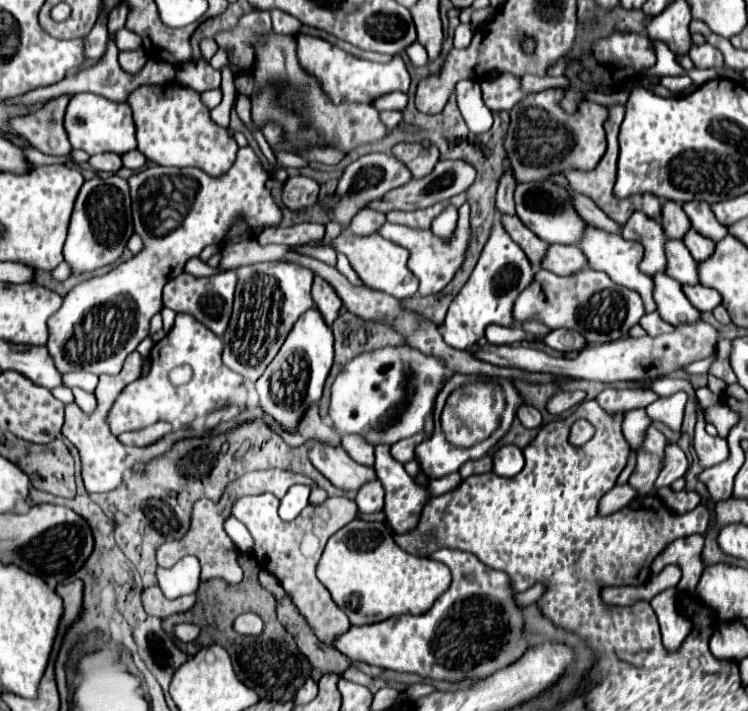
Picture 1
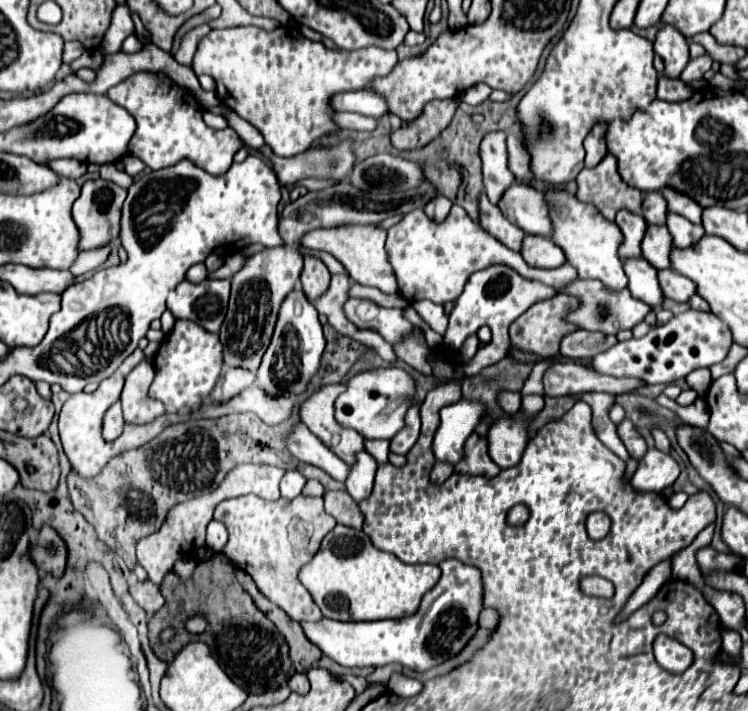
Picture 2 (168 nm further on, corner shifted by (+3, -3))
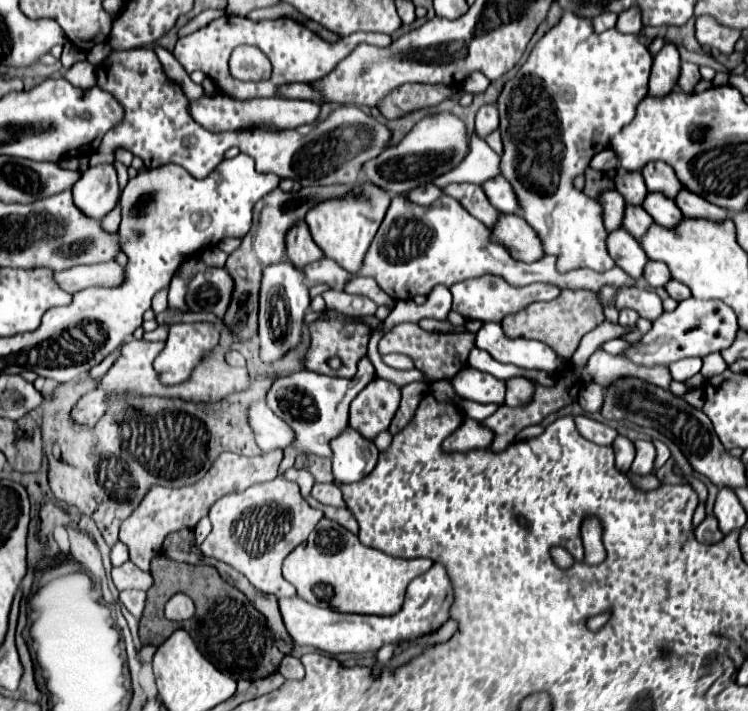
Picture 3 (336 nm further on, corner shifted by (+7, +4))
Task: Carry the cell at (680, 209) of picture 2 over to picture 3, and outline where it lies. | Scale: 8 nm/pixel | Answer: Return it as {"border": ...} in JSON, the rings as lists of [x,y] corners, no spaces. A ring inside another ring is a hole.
{"border":[[[651,161],[641,169],[643,177],[645,177],[645,185],[649,191],[659,191],[663,195],[667,195],[669,199],[675,199],[675,195],[681,189],[679,179],[675,177],[673,169],[669,165],[665,165],[663,161]]]}

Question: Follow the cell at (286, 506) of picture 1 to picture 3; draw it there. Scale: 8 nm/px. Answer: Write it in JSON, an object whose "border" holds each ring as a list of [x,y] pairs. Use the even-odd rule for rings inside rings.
{"border":[[[365,357],[361,361],[361,373],[353,379],[327,377],[311,371],[277,375],[273,379],[271,389],[267,391],[267,407],[271,407],[273,413],[281,417],[295,433],[295,445],[289,445],[285,449],[285,459],[281,463],[279,473],[283,473],[287,467],[293,467],[297,455],[303,455],[303,453],[331,457],[329,441],[349,425],[349,403],[373,379],[373,375],[375,375],[375,369],[371,361]]]}

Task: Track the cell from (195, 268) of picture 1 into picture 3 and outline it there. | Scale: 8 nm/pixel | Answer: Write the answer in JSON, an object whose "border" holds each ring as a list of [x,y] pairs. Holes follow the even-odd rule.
{"border":[[[361,179],[355,185],[355,193],[351,193],[351,197],[341,197],[337,201],[321,201],[319,205],[315,205],[315,209],[311,209],[311,213],[307,213],[305,221],[309,225],[313,241],[321,247],[325,257],[333,259],[343,269],[355,273],[361,267],[371,239],[375,237],[385,217],[389,201],[391,195],[387,191],[379,189],[377,185],[371,185],[371,181],[367,179]]]}

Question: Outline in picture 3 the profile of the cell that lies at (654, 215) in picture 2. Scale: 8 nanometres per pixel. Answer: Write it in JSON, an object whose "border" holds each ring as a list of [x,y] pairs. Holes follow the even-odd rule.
{"border":[[[621,167],[617,169],[617,175],[615,175],[615,189],[623,195],[623,199],[629,205],[641,205],[645,195],[647,195],[643,175],[641,173],[629,173]]]}

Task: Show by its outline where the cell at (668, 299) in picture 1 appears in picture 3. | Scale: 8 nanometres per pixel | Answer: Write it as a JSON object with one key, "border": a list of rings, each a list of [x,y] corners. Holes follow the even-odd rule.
{"border":[[[617,229],[615,233],[607,235],[607,251],[617,267],[629,273],[633,279],[643,277],[643,267],[647,263],[647,255],[641,249],[639,241],[631,237],[625,229]]]}

